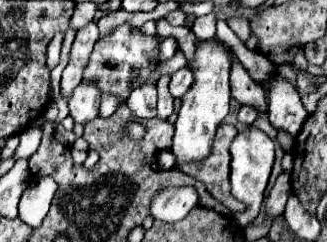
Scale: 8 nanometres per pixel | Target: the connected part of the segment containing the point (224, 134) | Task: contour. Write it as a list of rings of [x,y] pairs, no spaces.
[[[221,124],[219,134],[215,136],[215,146],[207,160],[197,162],[195,166],[183,166],[185,174],[195,176],[205,184],[205,188],[211,192],[215,200],[219,200],[225,208],[231,210],[231,214],[239,214],[246,210],[246,205],[231,196],[231,182],[229,182],[229,166],[231,166],[231,154],[229,146],[233,138],[237,136],[237,128],[231,124]]]

